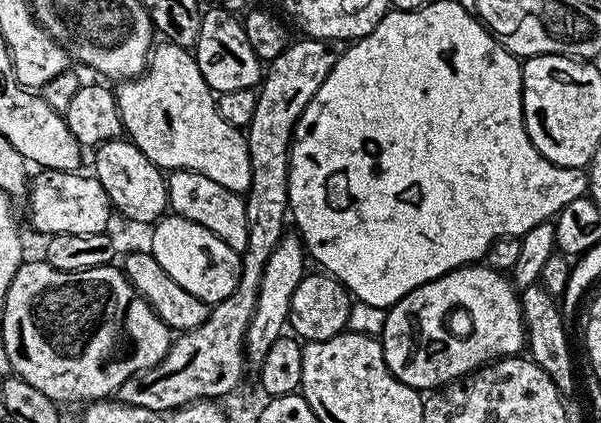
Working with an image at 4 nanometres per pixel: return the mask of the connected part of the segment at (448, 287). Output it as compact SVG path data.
M484 263L465 265L462 269L453 269L452 272L442 275L438 279L427 281L414 291L410 291L400 301L389 305L383 317L384 326L381 327L380 333L378 332L378 340L384 352L386 367L402 383L406 383L412 389L421 391L435 391L439 389L441 385L447 385L449 381L457 381L460 377L464 377L468 373L473 373L475 369L479 369L482 365L487 365L493 361L499 361L501 357L517 356L526 345L524 320L520 314L520 299L517 290L505 274L495 273L493 269L488 268L487 264Z

